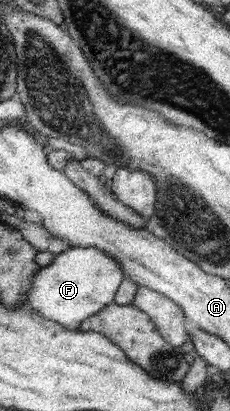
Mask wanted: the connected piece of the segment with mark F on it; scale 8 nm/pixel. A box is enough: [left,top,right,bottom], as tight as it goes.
[18,247,125,330]

